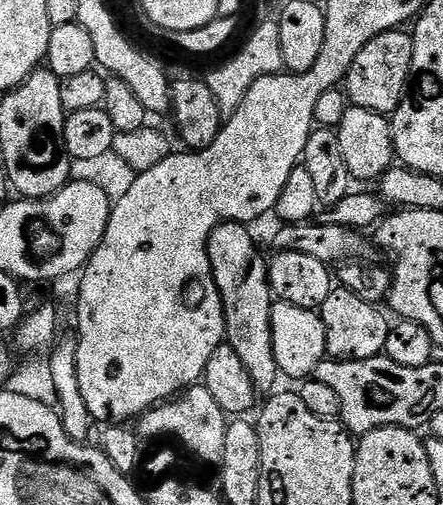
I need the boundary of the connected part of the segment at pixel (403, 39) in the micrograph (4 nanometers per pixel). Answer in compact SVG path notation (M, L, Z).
M401 29L380 33L351 63L351 71L343 82L343 92L358 109L370 109L376 113L391 115L405 98L405 90L411 80L411 59L413 58L413 38Z

